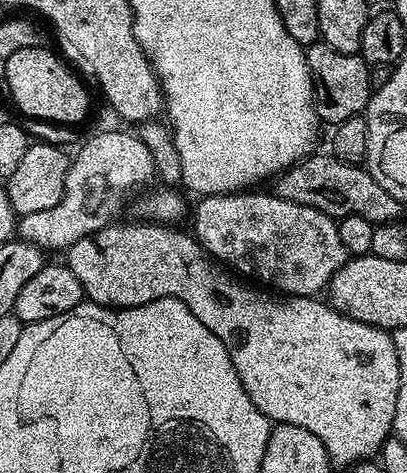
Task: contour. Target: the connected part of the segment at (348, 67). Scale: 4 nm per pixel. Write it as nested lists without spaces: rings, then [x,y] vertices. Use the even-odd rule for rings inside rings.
[[[321,41],[305,48],[306,64],[314,82],[314,108],[323,124],[337,125],[348,121],[353,115],[362,115],[370,103],[370,64],[362,60],[361,54],[349,55],[332,49],[332,45]]]

